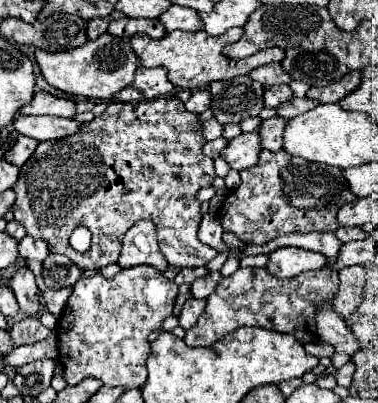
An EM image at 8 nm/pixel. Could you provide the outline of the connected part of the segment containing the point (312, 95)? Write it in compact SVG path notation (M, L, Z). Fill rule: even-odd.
M351 71L347 73L343 79L327 85L327 87L311 87L307 91L309 99L315 99L319 103L337 103L341 101L347 93L351 93L353 89L357 89L357 85L361 83L361 71Z

